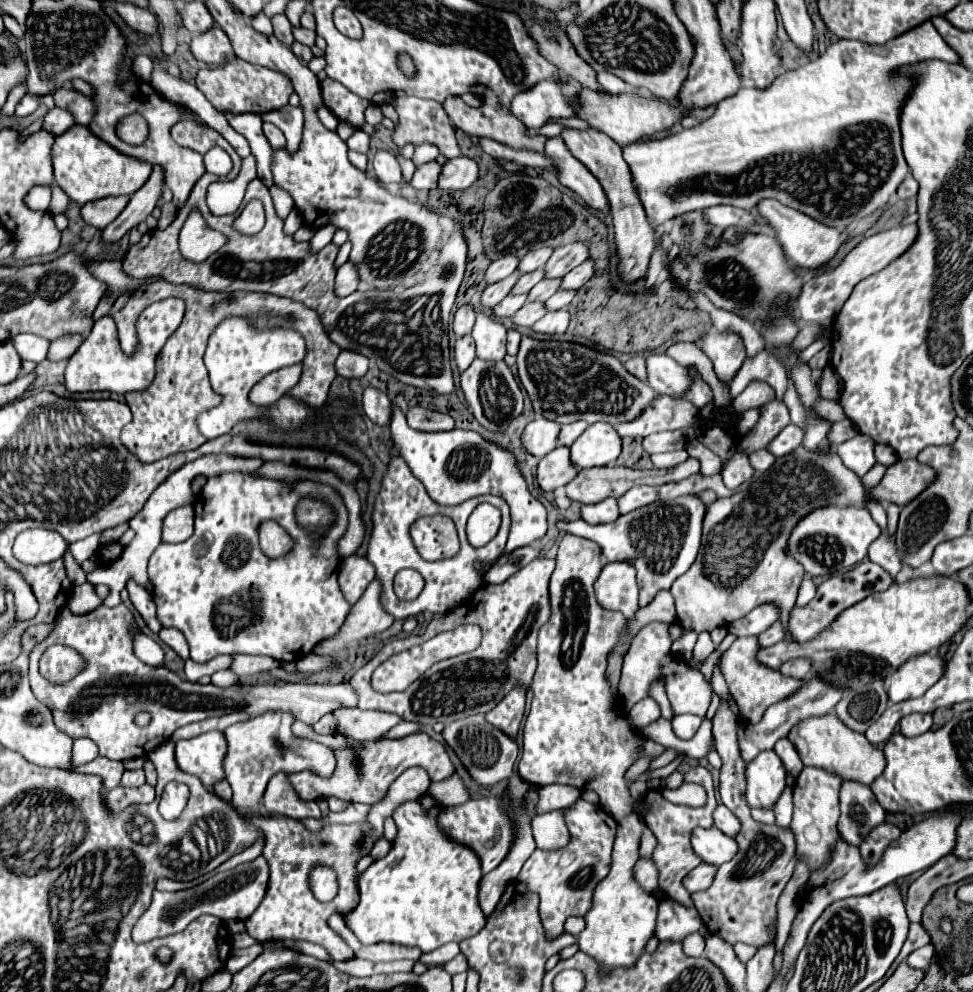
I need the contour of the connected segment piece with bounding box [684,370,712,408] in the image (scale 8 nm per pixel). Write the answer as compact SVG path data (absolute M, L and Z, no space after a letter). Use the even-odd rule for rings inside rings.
M692 370L692 374L696 376L696 384L692 384L692 392L688 392L688 396L684 396L686 400L690 400L696 408L702 408L704 404L708 404L712 400L712 390L710 386L700 378L700 374L696 370Z

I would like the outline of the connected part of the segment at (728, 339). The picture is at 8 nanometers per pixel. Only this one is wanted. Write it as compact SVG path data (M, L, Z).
M704 334L702 352L712 360L718 380L726 386L730 386L746 358L742 338L736 334Z

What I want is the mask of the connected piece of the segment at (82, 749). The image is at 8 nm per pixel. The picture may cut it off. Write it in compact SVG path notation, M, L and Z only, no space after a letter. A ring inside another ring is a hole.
M88 738L74 740L74 764L76 766L92 762L96 756L98 756L98 748L92 740L88 740Z

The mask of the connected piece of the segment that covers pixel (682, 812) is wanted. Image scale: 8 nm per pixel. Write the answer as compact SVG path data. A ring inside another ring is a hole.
M700 765L692 768L684 774L684 782L693 782L706 788L708 800L704 804L704 810L690 810L688 806L680 806L680 804L670 804L666 800L658 800L656 810L650 812L650 818L646 818L646 824L652 826L650 830L656 836L656 848L654 848L654 858L656 858L656 866L658 866L658 888L662 892L666 892L668 898L674 900L690 900L688 890L682 886L682 878L686 876L688 870L696 868L696 864L700 864L702 860L692 852L690 846L690 834L696 826L712 826L712 812L716 808L716 798L714 798L714 786L712 786L712 774L709 770Z

